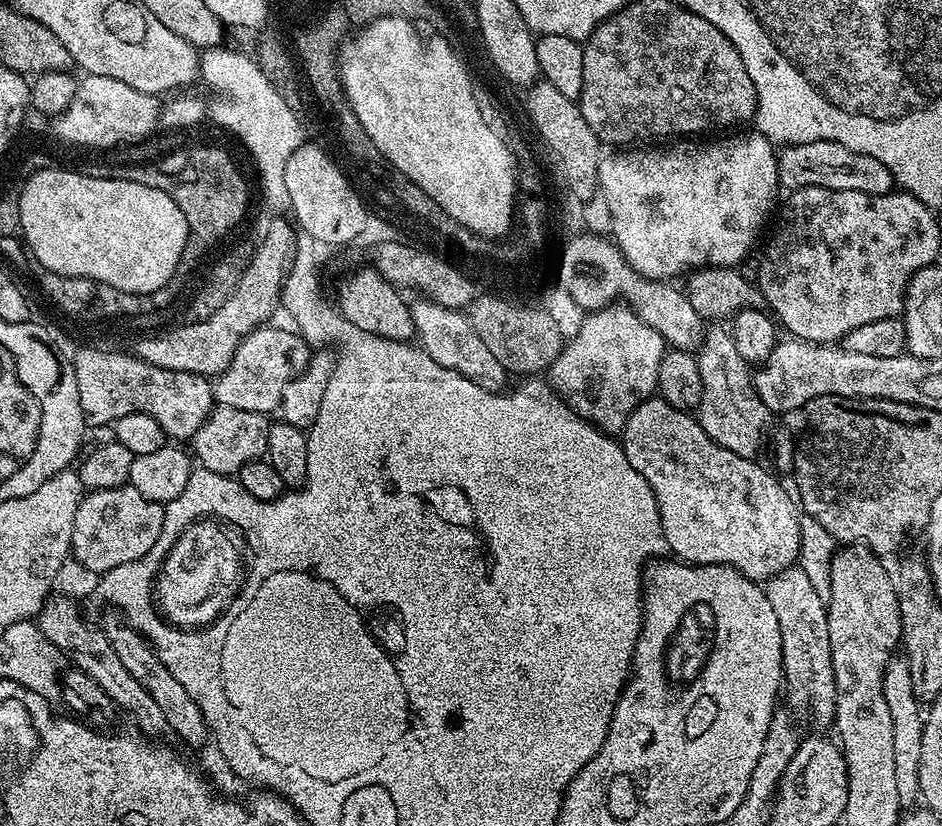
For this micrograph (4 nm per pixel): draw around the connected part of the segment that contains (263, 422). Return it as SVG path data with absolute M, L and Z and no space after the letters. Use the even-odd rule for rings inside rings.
M217 405L193 436L193 457L199 467L212 473L237 475L244 465L261 459L266 454L269 425L269 417L263 413Z

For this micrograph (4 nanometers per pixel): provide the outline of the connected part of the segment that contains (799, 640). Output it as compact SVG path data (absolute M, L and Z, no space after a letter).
M799 566L782 570L766 582L770 607L782 630L782 662L784 663L783 695L788 695L789 709L797 708L808 716L813 729L824 730L836 718L836 687L830 654L830 628L826 600L818 596L813 583Z

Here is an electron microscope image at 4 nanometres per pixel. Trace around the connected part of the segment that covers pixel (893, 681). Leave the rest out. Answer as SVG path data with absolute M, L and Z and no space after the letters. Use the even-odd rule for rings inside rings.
M897 654L888 661L882 678L882 694L886 698L886 706L890 709L890 718L894 722L894 783L898 786L898 798L901 805L912 806L920 796L918 770L922 762L924 716L921 701L916 699L914 686L910 683L910 666L903 655Z

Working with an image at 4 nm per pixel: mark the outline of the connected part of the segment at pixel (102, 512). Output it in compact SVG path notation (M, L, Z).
M131 486L88 492L80 501L78 514L74 514L71 555L86 570L97 574L114 570L114 566L122 566L127 560L136 560L158 542L164 510L165 505L144 498Z

